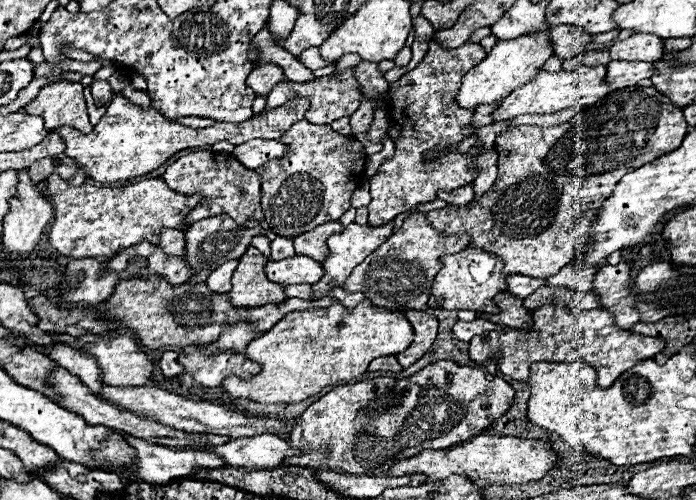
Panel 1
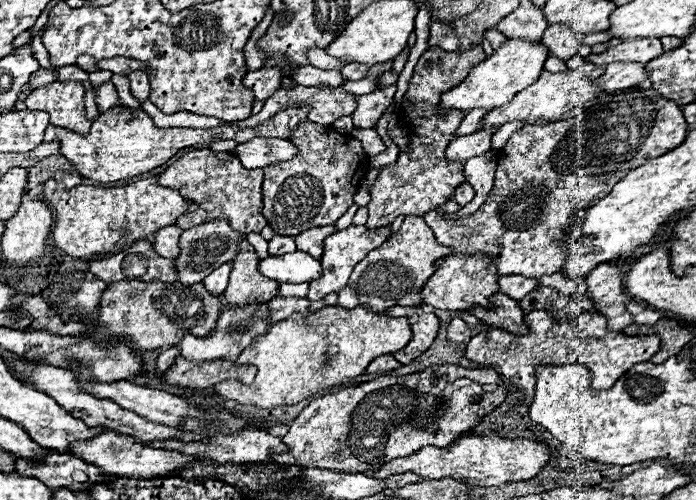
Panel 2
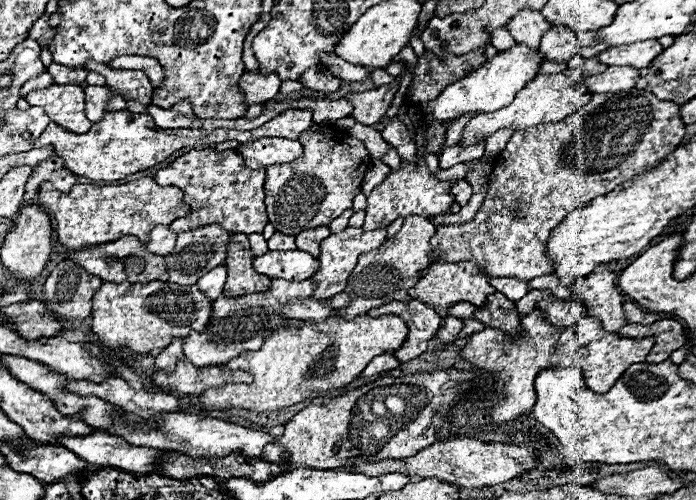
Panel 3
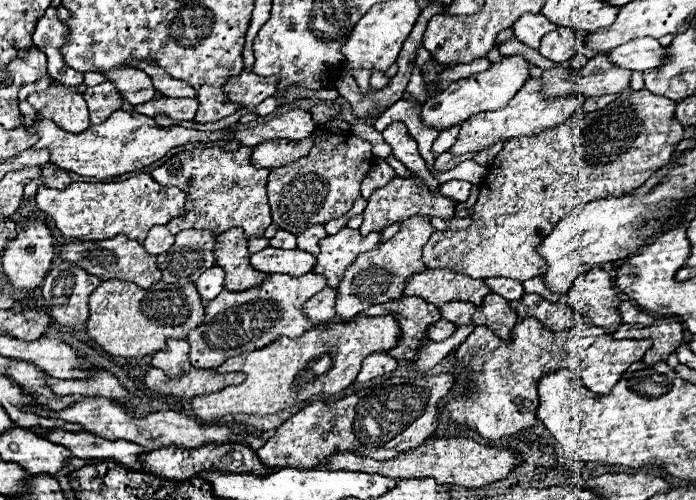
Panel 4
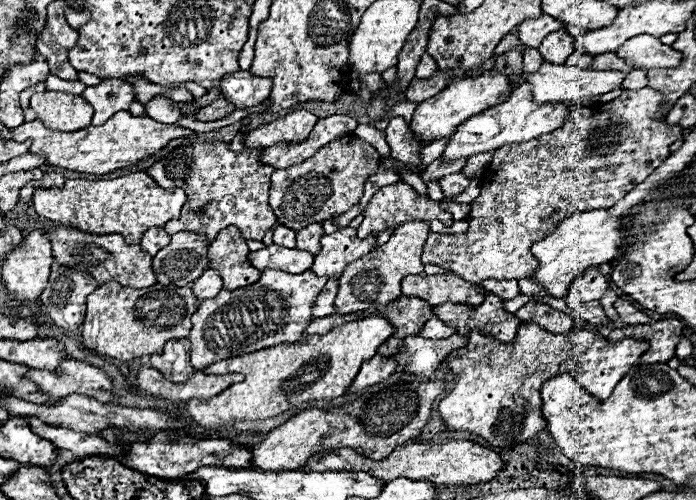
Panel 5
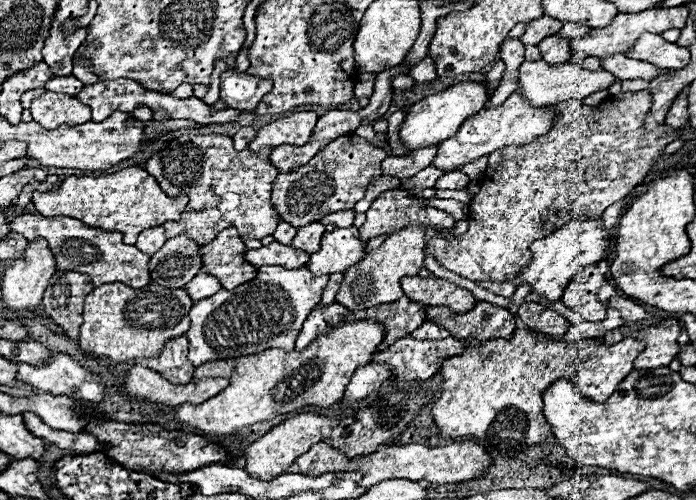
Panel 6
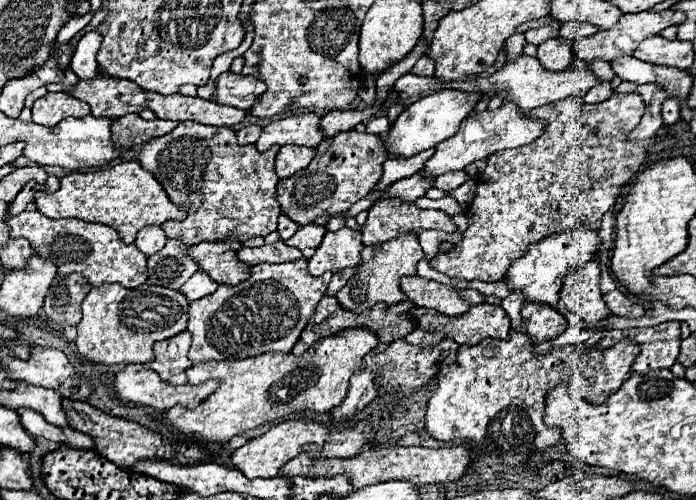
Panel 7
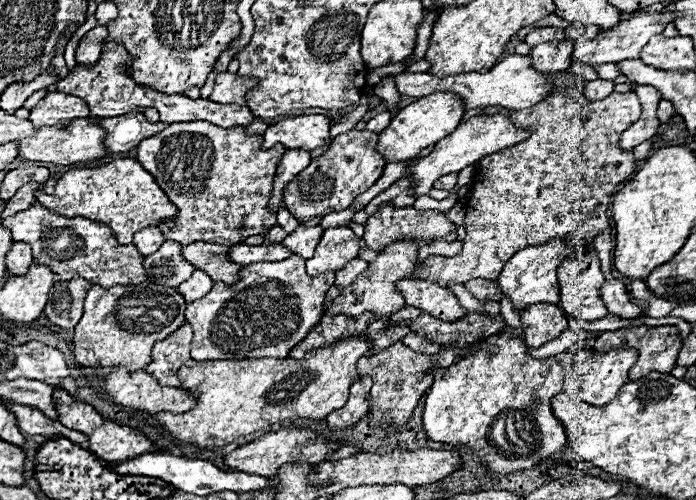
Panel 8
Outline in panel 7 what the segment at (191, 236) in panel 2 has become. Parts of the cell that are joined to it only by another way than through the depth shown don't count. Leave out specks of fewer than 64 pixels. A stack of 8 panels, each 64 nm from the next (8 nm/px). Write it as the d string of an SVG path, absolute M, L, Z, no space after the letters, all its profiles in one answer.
M168 240L166 246L148 258L148 284L180 290L180 286L200 270L188 256L190 244L182 240Z

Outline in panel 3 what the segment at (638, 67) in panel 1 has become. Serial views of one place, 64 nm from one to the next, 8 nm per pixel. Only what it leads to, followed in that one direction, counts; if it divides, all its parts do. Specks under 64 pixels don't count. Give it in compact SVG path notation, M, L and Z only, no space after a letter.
M608 66L606 72L590 76L586 80L586 86L592 94L616 94L632 90L638 78L640 72L634 66Z

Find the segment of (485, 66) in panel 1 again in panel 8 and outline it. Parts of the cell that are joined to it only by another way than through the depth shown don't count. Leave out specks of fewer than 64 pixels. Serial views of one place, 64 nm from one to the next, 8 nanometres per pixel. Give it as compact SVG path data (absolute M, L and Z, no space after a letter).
M436 92L426 98L420 98L418 102L402 108L392 118L390 126L380 134L378 150L382 152L382 156L386 156L388 162L416 158L420 150L424 150L426 146L434 146L444 136L450 136L458 128L464 112L466 112L464 100L454 92Z

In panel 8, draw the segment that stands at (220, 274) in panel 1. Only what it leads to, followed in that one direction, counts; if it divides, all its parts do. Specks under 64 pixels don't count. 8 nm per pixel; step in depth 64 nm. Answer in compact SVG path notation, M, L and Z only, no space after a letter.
M196 270L194 276L190 276L190 280L182 282L178 286L178 292L184 296L186 302L194 302L194 300L206 296L206 292L210 292L212 286L214 286L214 282L210 280L210 276L202 270Z

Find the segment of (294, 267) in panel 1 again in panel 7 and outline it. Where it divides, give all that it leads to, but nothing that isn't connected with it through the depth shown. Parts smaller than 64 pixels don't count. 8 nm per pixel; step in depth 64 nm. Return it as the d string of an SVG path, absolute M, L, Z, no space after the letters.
M282 241L272 244L265 244L262 247L248 248L242 246L240 248L240 260L244 264L284 264L284 262L292 262L292 260L300 260L302 253L296 249L286 245Z

